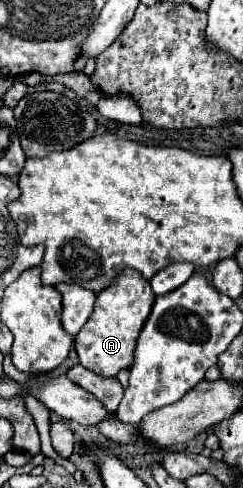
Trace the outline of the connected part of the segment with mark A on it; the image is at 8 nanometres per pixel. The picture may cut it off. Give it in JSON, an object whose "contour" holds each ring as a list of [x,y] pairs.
{"contour":[[[123,271],[123,275],[115,279],[115,285],[97,295],[91,319],[87,319],[75,337],[75,349],[81,365],[103,377],[117,377],[121,369],[131,369],[135,343],[147,317],[151,315],[153,303],[155,293],[151,291],[149,281],[145,281],[137,271]]]}

